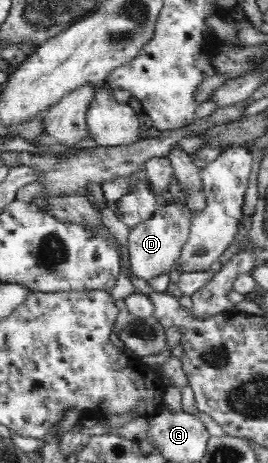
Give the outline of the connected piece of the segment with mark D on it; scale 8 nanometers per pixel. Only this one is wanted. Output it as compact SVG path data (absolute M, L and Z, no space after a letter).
M174 202L160 203L159 209L148 219L129 231L129 271L134 277L150 282L153 278L169 273L181 257L183 246L189 237L191 211Z

